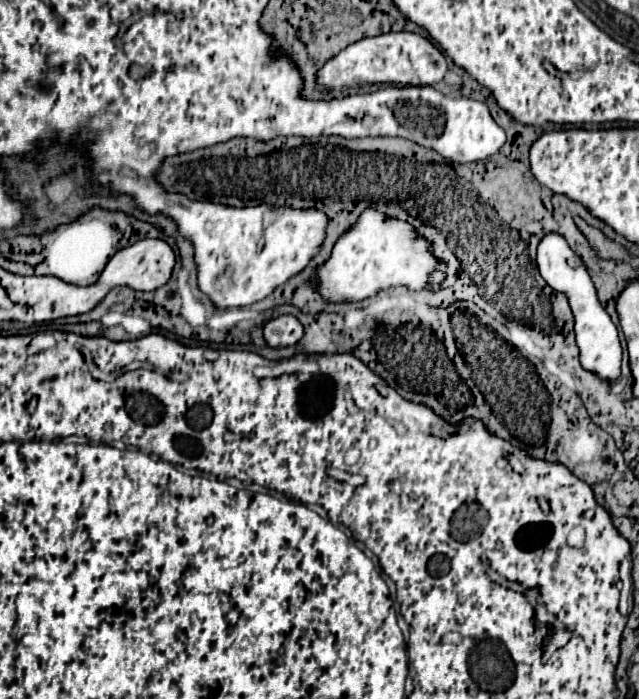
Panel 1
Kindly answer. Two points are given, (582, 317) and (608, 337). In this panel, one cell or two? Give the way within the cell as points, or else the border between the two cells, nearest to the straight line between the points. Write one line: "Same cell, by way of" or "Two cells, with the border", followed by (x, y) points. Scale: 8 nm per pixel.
Same cell, by way of (596, 327)

